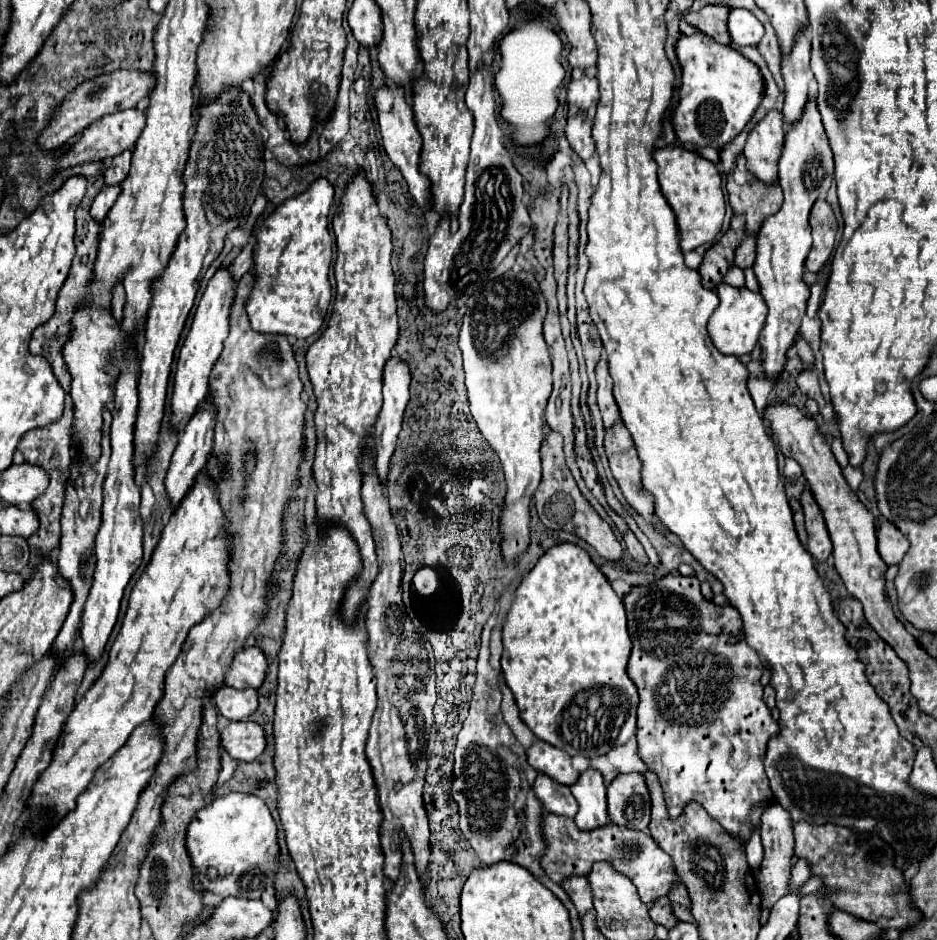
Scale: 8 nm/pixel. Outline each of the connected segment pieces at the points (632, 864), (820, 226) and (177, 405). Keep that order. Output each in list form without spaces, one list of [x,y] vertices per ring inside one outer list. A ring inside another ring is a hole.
[[[549,813],[545,817],[543,837],[547,843],[547,851],[543,855],[543,869],[551,881],[563,883],[569,877],[579,877],[591,873],[591,865],[595,861],[609,861],[617,871],[625,873],[637,887],[637,893],[643,903],[653,903],[655,899],[667,895],[671,883],[677,879],[673,871],[671,857],[667,857],[653,837],[645,831],[633,831],[619,827],[615,823],[607,823],[603,829],[593,829],[591,833],[583,833],[577,829],[573,819],[559,817]]]
[[[823,199],[815,201],[809,223],[813,229],[813,247],[809,251],[809,257],[805,259],[805,269],[811,273],[819,273],[835,247],[837,219],[831,205]]]
[[[231,265],[219,267],[217,273],[209,279],[209,285],[199,301],[199,307],[197,307],[195,317],[193,317],[193,325],[183,341],[179,361],[177,361],[175,389],[173,389],[173,399],[171,399],[171,405],[173,405],[171,423],[173,423],[173,427],[179,427],[179,423],[185,417],[191,417],[197,411],[197,407],[203,403],[203,399],[209,391],[211,367],[217,361],[217,357],[221,355],[223,341],[229,333],[229,315],[231,315],[233,299],[235,299],[235,289],[237,289],[237,283],[233,279]]]

